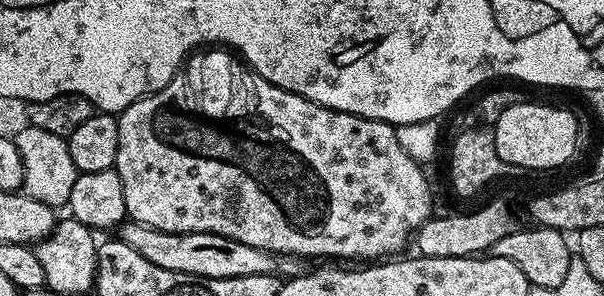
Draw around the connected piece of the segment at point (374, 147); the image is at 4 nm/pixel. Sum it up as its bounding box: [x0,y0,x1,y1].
[113,48,432,260]

